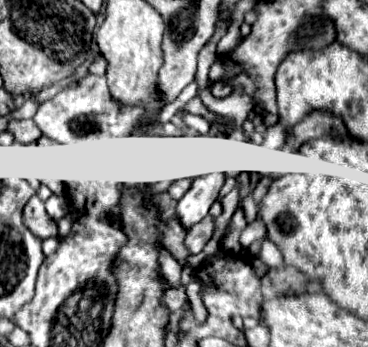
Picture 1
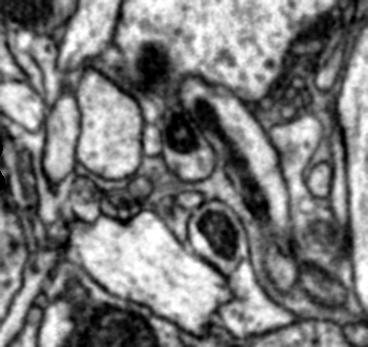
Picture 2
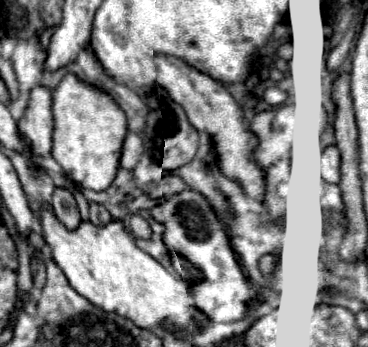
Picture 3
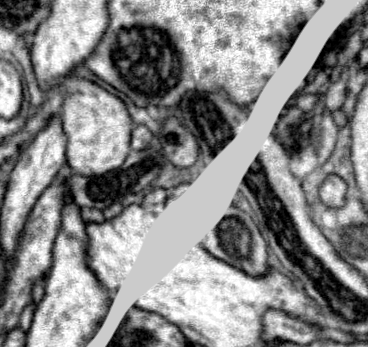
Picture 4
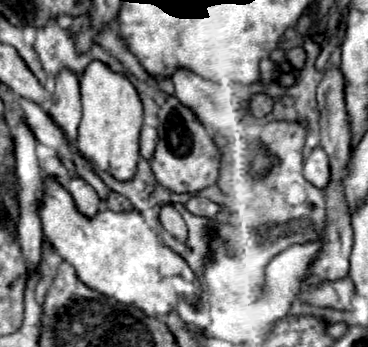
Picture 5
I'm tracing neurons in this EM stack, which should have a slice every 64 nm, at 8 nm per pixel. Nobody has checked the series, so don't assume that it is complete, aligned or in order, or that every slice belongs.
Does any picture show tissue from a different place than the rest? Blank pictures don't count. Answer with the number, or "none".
1

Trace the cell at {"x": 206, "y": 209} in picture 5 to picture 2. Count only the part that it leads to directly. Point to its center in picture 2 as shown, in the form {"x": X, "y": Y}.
{"x": 190, "y": 200}

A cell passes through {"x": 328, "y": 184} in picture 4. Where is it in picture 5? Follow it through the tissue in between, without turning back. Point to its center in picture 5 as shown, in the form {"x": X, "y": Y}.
{"x": 317, "y": 169}

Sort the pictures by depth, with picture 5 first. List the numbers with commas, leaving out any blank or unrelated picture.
5, 3, 2, 4

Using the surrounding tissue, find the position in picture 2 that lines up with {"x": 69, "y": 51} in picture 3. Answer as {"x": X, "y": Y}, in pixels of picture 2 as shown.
{"x": 91, "y": 37}

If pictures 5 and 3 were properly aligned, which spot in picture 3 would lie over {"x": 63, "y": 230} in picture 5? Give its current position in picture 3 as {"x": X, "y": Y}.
{"x": 50, "y": 236}

